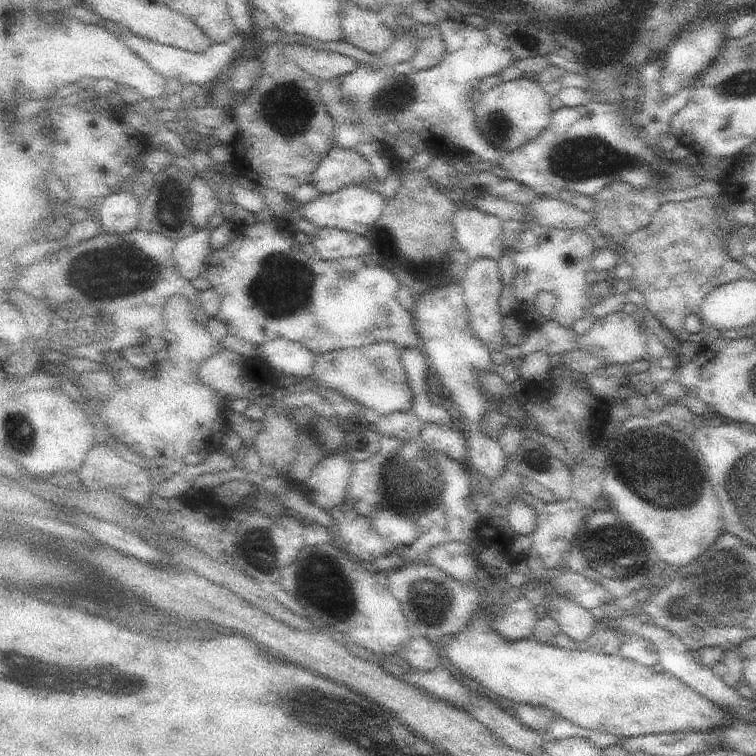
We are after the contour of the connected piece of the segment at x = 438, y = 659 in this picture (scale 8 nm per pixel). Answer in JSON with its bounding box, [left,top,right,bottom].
[398,633,446,671]

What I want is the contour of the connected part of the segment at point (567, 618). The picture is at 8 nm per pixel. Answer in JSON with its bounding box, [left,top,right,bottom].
[545,595,597,644]

